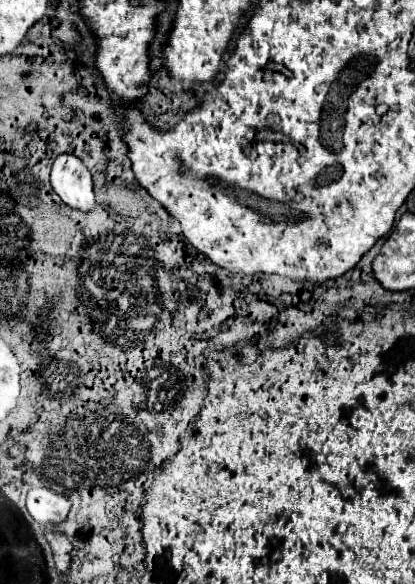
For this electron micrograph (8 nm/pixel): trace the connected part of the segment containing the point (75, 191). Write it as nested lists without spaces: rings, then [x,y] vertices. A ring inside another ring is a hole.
[[[70,153],[56,157],[52,165],[52,187],[72,209],[88,213],[96,205],[92,173],[78,157]]]

